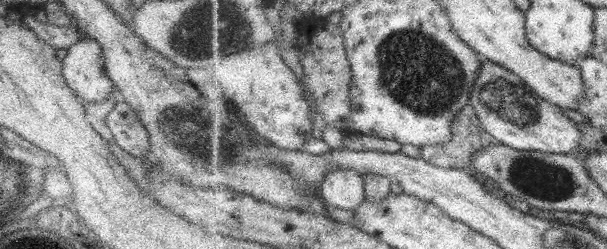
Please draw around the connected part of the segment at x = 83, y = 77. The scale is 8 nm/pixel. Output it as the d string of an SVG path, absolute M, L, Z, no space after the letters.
M81 36L66 49L61 61L66 86L83 104L103 102L109 97L113 84L105 74L101 47L93 38Z

